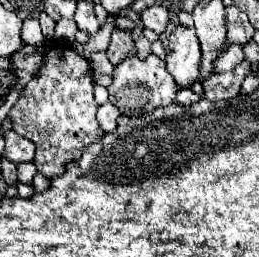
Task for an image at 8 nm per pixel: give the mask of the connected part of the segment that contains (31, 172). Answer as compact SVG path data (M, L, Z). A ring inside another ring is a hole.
M32 161L18 163L16 169L18 169L18 181L20 181L20 183L26 183L26 185L32 185L32 177L36 175L34 163L32 163Z

